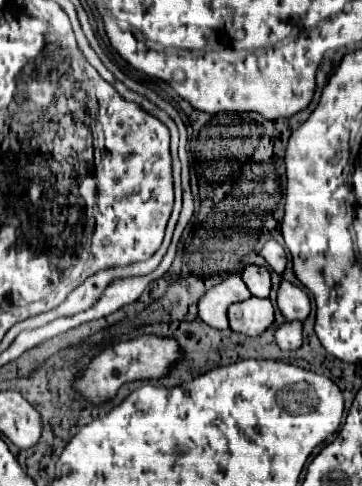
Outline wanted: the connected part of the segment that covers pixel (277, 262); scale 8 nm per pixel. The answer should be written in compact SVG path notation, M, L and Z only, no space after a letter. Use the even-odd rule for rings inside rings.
M268 241L266 245L264 245L264 249L262 249L262 255L264 255L264 259L268 261L268 265L276 271L276 273L284 273L284 269L286 269L286 265L288 265L288 255L286 255L286 251L284 251L284 247L282 245L278 245L276 241Z

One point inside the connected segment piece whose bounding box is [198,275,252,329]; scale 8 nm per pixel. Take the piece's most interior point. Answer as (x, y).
(213, 308)

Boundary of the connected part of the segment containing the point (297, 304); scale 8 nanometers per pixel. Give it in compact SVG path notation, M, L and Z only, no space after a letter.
M282 281L278 291L278 307L286 321L304 321L310 315L310 297L290 281Z

